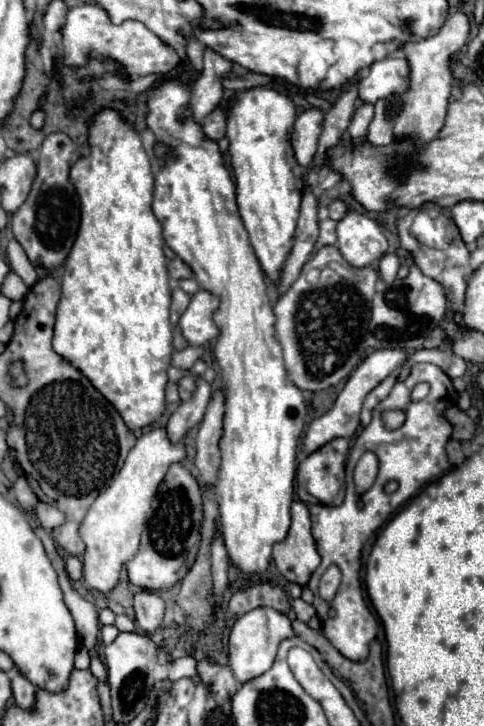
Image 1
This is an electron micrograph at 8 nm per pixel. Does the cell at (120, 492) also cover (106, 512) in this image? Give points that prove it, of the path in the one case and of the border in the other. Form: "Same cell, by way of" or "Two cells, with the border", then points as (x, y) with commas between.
Same cell, by way of (121, 508)

